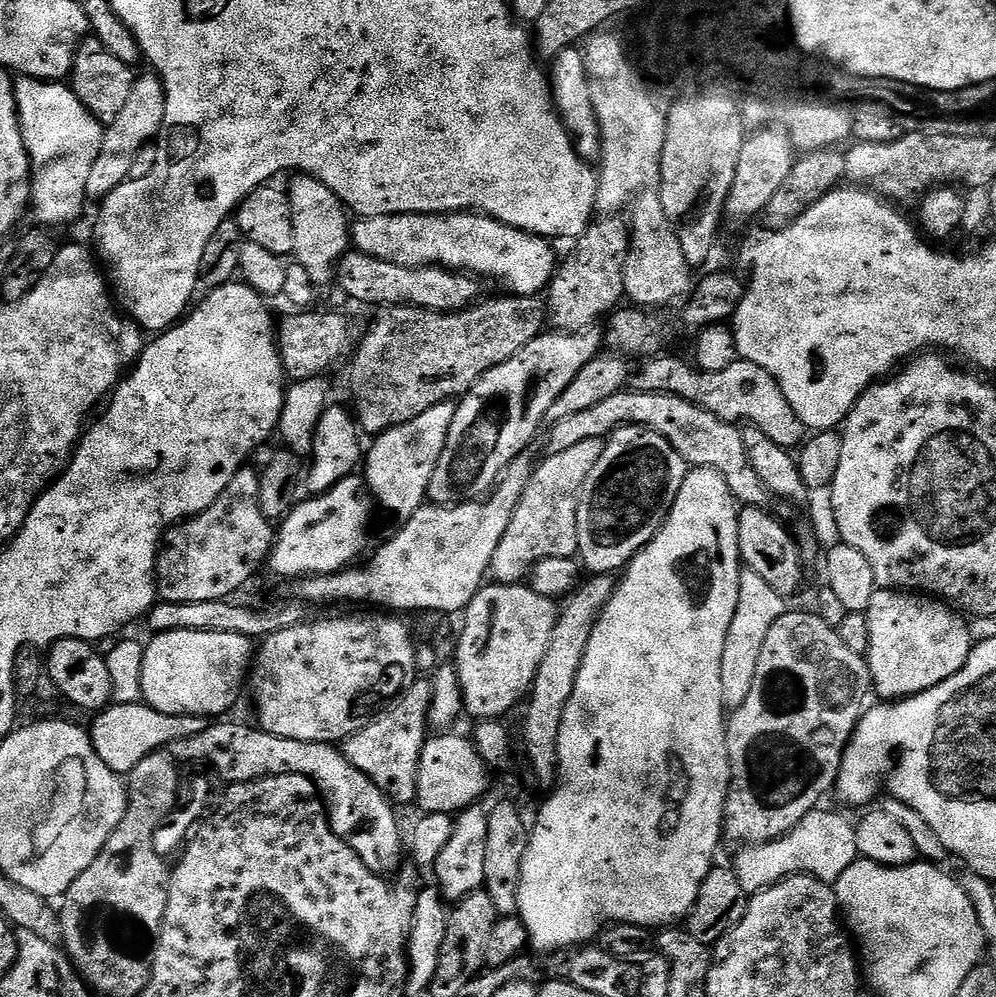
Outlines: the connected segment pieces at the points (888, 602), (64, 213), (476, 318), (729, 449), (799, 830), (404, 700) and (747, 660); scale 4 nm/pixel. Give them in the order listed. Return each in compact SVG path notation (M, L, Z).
M877 590L870 598L867 610L870 646L868 647L868 673L872 676L872 688L888 702L905 696L916 696L927 688L938 686L950 678L968 661L974 647L969 621L957 609L927 594L913 594L908 590Z
M20 76L14 87L24 149L32 164L31 215L36 215L35 223L40 226L68 224L78 219L84 208L90 166L102 150L105 125L86 110L67 83Z
M503 294L497 300L485 299L463 312L431 312L425 308L388 306L368 328L364 341L359 341L352 360L352 400L356 403L355 419L359 427L375 438L394 426L426 414L432 406L463 397L480 381L482 374L494 370L514 354L522 351L535 336L545 331L546 304L536 296Z
M625 390L610 394L610 398L602 398L602 402L589 406L587 410L570 414L570 418L562 418L562 422L551 425L547 429L548 441L543 451L549 456L563 454L565 450L578 446L578 442L586 442L586 438L604 440L626 424L654 430L666 438L666 442L670 442L670 446L674 446L674 450L678 450L678 454L682 454L682 458L692 468L713 468L715 472L720 472L726 486L730 486L732 497L741 505L759 508L769 503L768 489L758 478L754 466L750 466L748 448L742 442L741 429L710 414L710 410L699 408L686 398L678 398L669 392Z
M814 810L794 826L785 836L779 836L777 840L771 840L765 844L750 844L739 849L734 863L734 871L738 882L742 882L742 890L749 894L761 892L763 888L774 886L779 880L784 880L788 876L798 876L801 874L811 874L825 882L840 882L848 872L848 867L855 860L858 860L856 851L856 830L850 823L847 824L836 812L820 812Z
M413 679L400 695L389 703L392 704L389 708L382 709L369 724L365 723L360 731L348 737L342 744L342 751L349 762L362 774L368 775L389 798L412 798L416 794L420 755L424 749L424 741L430 736L428 712L431 710L432 698L431 679L420 679Z
M741 569L739 576L738 605L730 632L726 636L726 647L722 654L722 700L727 711L736 711L746 702L754 682L754 673L758 668L758 659L762 645L770 627L788 610L787 601L775 593L758 574L748 569Z

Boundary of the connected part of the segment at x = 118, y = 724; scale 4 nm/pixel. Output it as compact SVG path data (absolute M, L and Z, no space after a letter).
M143 702L115 703L103 709L93 717L89 735L92 745L102 762L114 770L116 775L126 776L134 766L142 762L153 751L174 745L186 738L200 734L208 728L209 721L205 717L194 715L166 715L156 711Z

